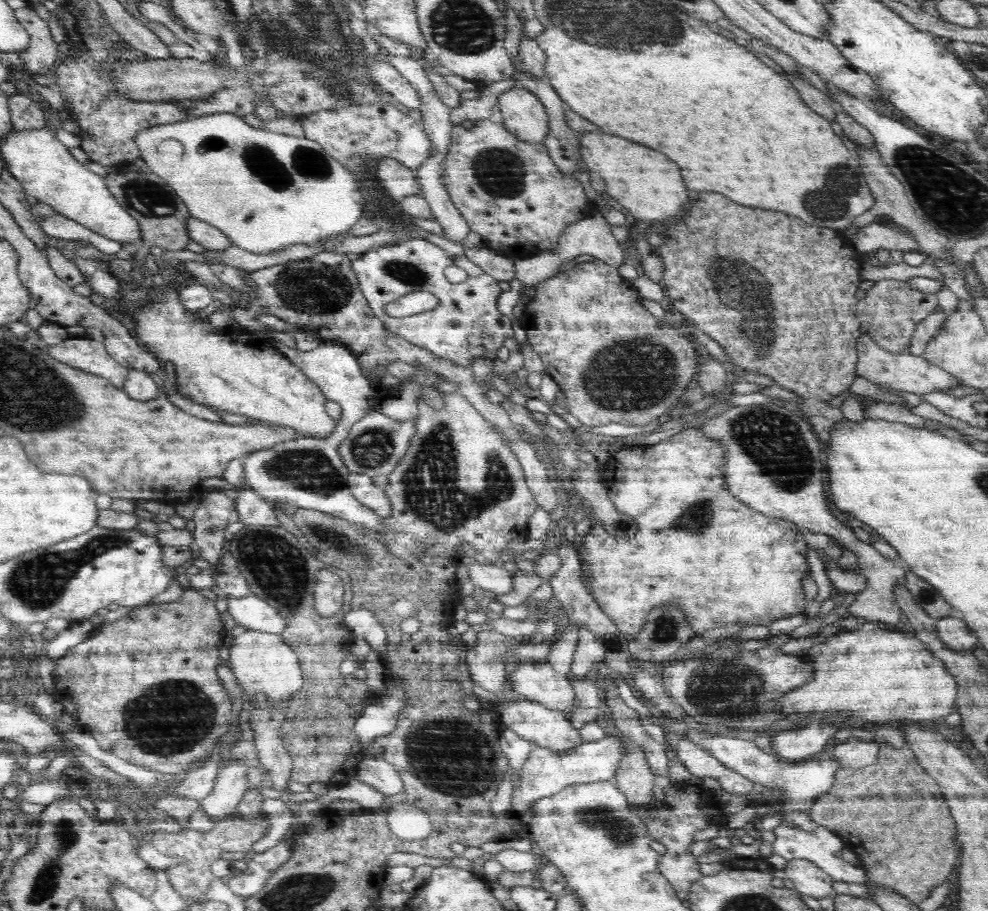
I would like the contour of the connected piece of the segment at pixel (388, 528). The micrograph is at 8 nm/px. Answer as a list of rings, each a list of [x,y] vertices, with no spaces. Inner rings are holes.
[[[460,390],[451,394],[442,393],[440,396],[443,398],[442,410],[434,410],[430,407],[430,403],[426,403],[426,400],[418,400],[416,402],[418,403],[419,415],[415,420],[415,434],[412,435],[406,449],[407,454],[404,454],[400,464],[387,475],[388,485],[383,490],[383,493],[388,497],[391,504],[391,513],[383,518],[381,527],[376,530],[377,534],[380,534],[380,541],[388,547],[389,553],[396,558],[407,558],[418,554],[453,558],[456,552],[462,550],[462,544],[470,544],[474,550],[477,550],[478,557],[489,563],[497,564],[503,560],[508,560],[508,555],[512,553],[512,550],[508,547],[508,542],[512,542],[516,538],[522,538],[522,540],[528,538],[528,522],[530,522],[538,503],[535,501],[532,491],[528,490],[529,486],[524,478],[525,475],[522,472],[523,469],[517,456],[512,451],[508,441],[501,438],[502,433],[500,430],[494,424],[488,422],[484,415],[466,399],[466,396],[462,396]]]

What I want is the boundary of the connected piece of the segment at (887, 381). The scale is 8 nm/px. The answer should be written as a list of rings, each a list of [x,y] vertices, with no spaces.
[[[862,335],[857,343],[857,366],[856,376],[862,376],[866,380],[883,387],[890,387],[897,391],[922,396],[930,394],[930,392],[943,392],[964,386],[953,375],[934,366],[934,364],[926,361],[923,357],[915,356],[907,352],[890,353],[878,347],[870,336]]]

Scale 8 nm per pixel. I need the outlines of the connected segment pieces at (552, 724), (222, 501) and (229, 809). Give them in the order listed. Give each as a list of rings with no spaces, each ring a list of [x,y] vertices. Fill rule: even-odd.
[[[520,698],[519,701],[495,704],[498,714],[501,714],[503,724],[522,738],[535,742],[538,747],[554,752],[566,753],[582,744],[580,733],[572,727],[567,711],[550,710],[549,707],[530,700]]]
[[[221,490],[206,491],[200,498],[200,504],[195,510],[193,519],[195,522],[194,548],[198,556],[218,568],[222,548],[228,542],[224,539],[224,530],[230,522],[239,521],[234,500]]]
[[[241,759],[222,764],[212,794],[200,800],[202,809],[214,823],[236,815],[238,804],[250,787],[246,779],[250,768]]]

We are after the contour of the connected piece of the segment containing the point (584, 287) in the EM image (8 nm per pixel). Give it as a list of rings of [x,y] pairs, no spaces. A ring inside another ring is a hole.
[[[594,257],[588,262],[578,263],[576,268],[571,268],[567,272],[560,272],[560,274],[552,278],[547,278],[544,282],[538,283],[524,309],[521,324],[526,331],[528,344],[530,344],[540,359],[542,359],[546,367],[546,374],[554,378],[555,382],[560,385],[566,404],[566,412],[574,414],[586,427],[606,426],[606,424],[618,422],[618,424],[628,426],[647,425],[651,428],[652,423],[657,421],[659,416],[670,413],[675,406],[679,405],[680,397],[684,395],[685,389],[696,379],[696,374],[698,373],[701,363],[696,360],[695,341],[687,338],[688,336],[686,335],[688,333],[684,329],[672,328],[666,319],[661,322],[661,320],[654,318],[654,316],[644,308],[644,305],[641,304],[641,300],[642,298],[633,287],[631,280],[620,276],[618,269]]]

